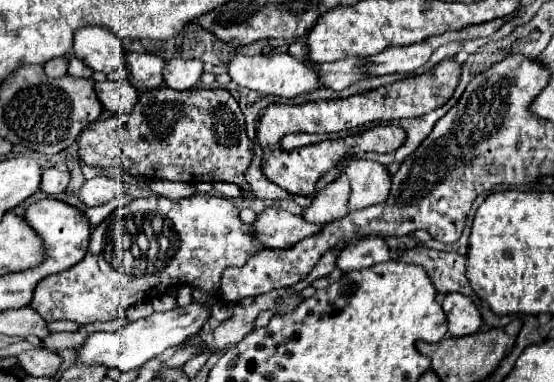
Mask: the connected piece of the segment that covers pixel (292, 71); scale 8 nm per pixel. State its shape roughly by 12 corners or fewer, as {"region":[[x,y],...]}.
{"region":[[236,55],[240,87],[278,97],[318,89],[316,73],[284,55]]}

